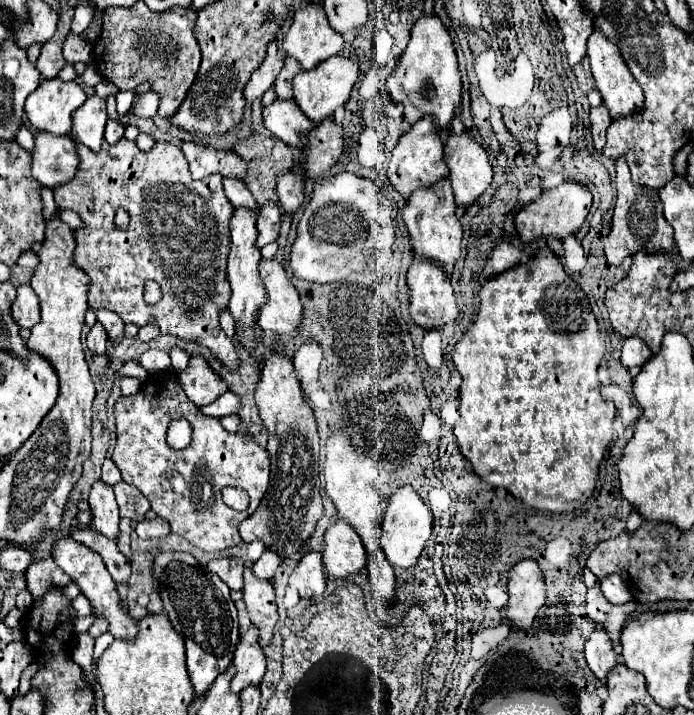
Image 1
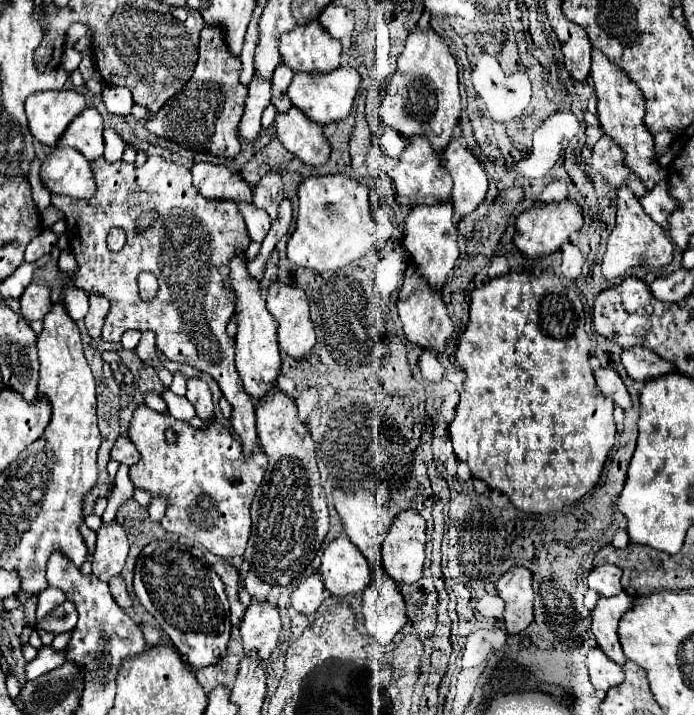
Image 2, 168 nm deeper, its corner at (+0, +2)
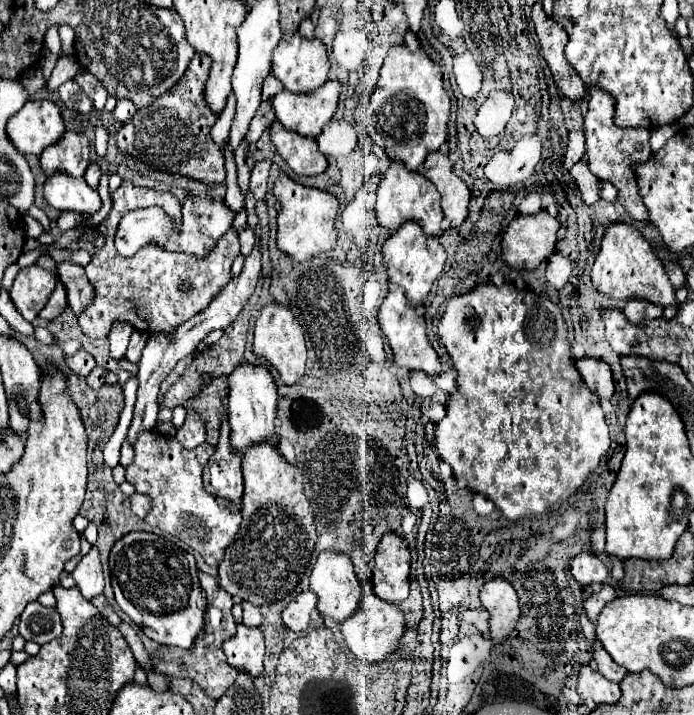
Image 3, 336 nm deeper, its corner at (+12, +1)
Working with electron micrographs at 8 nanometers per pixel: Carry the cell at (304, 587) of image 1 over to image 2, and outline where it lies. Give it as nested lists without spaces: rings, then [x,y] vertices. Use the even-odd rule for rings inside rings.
[[[312,573],[292,591],[292,607],[300,613],[314,613],[324,601],[324,581],[320,573]]]

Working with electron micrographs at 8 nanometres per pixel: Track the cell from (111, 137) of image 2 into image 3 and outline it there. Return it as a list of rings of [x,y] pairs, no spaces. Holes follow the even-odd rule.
[[[94,162],[94,164],[90,164],[90,168],[86,170],[86,174],[84,174],[84,180],[86,180],[86,184],[90,186],[90,188],[98,188],[98,184],[100,184],[100,176],[102,176],[102,172],[100,172],[100,166],[98,166],[98,162]]]

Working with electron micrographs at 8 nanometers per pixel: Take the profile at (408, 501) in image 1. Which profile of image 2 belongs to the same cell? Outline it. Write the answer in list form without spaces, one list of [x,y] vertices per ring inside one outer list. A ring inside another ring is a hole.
[[[416,511],[394,517],[382,543],[382,567],[396,583],[414,583],[422,577],[426,545],[426,521]]]

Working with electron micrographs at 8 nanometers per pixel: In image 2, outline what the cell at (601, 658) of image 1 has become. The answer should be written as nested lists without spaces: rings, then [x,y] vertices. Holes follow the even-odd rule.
[[[594,647],[594,649],[588,651],[586,665],[588,665],[588,671],[590,671],[590,681],[596,689],[606,691],[608,687],[624,681],[622,667],[618,663],[614,663],[612,659],[608,659],[608,655],[602,653],[600,647]]]

